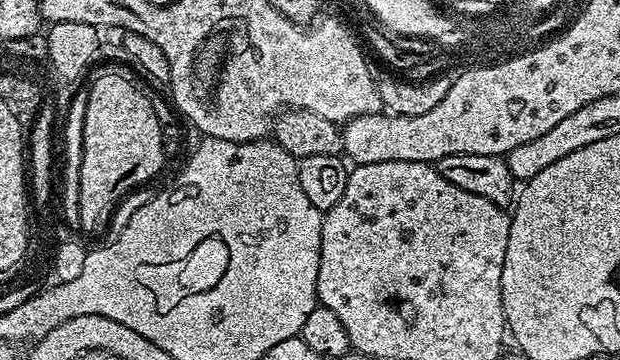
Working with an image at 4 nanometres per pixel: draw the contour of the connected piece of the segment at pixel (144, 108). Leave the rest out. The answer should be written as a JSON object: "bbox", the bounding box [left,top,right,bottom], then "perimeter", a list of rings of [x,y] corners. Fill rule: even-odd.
{"bbox":[75,74,167,234],"perimeter":[[[101,74],[88,87],[89,99],[85,123],[81,126],[81,171],[79,172],[79,198],[75,202],[75,217],[85,234],[101,234],[113,222],[113,213],[117,210],[117,201],[128,190],[149,182],[161,170],[167,161],[167,155],[161,139],[161,125],[151,108],[151,100],[146,91],[141,91],[133,82],[128,82],[121,74]]]}

